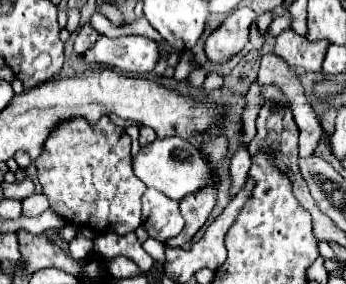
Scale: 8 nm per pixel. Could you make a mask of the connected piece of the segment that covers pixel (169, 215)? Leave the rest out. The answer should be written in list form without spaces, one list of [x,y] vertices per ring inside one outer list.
[[[147,188],[141,203],[142,224],[151,238],[165,242],[183,230],[185,220],[179,212],[179,202],[167,198],[159,190]]]

